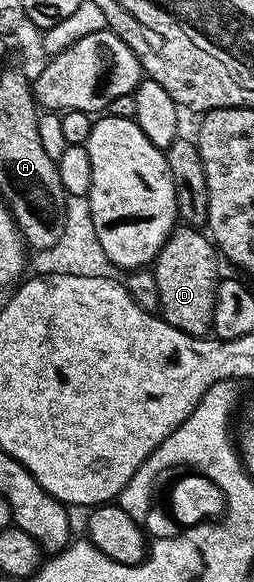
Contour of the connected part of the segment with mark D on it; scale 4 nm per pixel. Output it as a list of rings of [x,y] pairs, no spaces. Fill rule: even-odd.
[[[186,224],[176,225],[167,243],[155,257],[153,271],[160,296],[158,313],[173,328],[194,338],[205,338],[215,325],[215,301],[221,281],[220,255],[214,242],[202,229]]]

